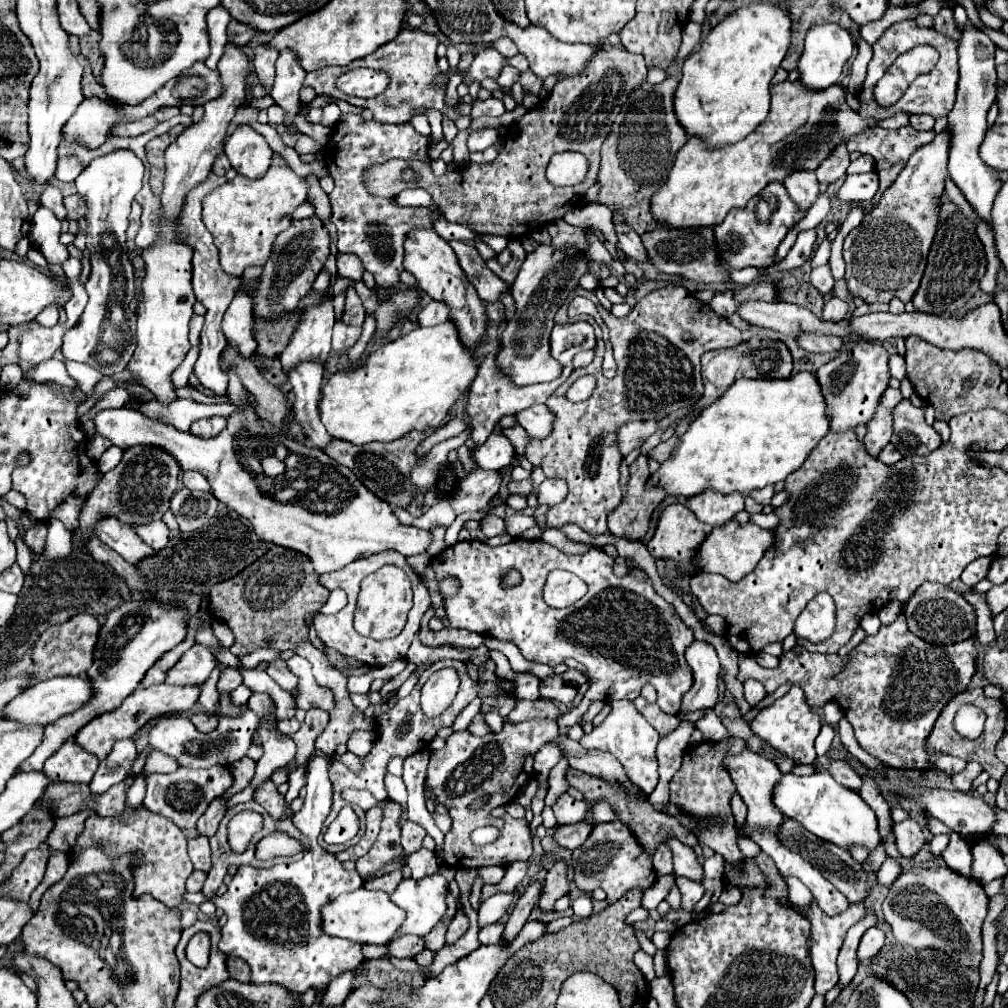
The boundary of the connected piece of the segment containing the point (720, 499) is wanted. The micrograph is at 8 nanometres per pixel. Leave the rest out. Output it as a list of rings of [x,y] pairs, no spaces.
[[[706,490],[688,500],[688,508],[706,524],[722,526],[734,518],[736,512],[744,510],[744,496],[740,492],[718,494],[716,490]]]

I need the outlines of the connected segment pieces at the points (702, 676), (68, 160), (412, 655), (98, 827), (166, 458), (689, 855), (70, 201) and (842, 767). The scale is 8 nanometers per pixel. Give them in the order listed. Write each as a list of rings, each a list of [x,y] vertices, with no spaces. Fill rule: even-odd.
[[[694,640],[686,648],[686,660],[694,672],[694,684],[690,692],[682,698],[680,712],[696,712],[704,708],[714,708],[718,700],[718,674],[720,674],[720,660],[710,642]]]
[[[60,156],[58,168],[56,168],[56,178],[62,182],[72,182],[78,178],[78,174],[82,170],[84,170],[84,164],[76,156]]]
[[[419,633],[415,638],[408,650],[408,660],[414,664],[422,664],[422,662],[436,662],[442,658],[454,658],[454,660],[468,660],[468,654],[456,648],[448,648],[448,646],[440,646],[440,648],[428,648],[423,646],[419,639]]]
[[[126,806],[119,816],[103,817],[92,815],[84,822],[84,832],[76,840],[76,848],[68,854],[70,858],[86,846],[104,844],[112,856],[128,854],[128,852],[142,852],[144,860],[134,868],[134,896],[140,894],[152,894],[166,906],[180,906],[184,902],[186,894],[186,878],[192,874],[194,866],[186,852],[186,836],[184,832],[172,822],[166,820],[166,816],[158,816],[156,812],[150,812],[145,806],[132,809]]]
[[[150,446],[126,448],[120,464],[106,472],[96,490],[92,490],[92,494],[88,496],[80,514],[80,528],[74,532],[74,548],[82,550],[86,536],[94,532],[94,524],[102,516],[116,516],[126,524],[146,524],[160,520],[170,508],[170,498],[174,496],[178,486],[178,474],[178,462],[174,462],[168,452]]]
[[[666,838],[664,842],[670,846],[674,854],[674,874],[686,876],[690,880],[702,880],[702,866],[698,864],[694,850],[682,844],[678,838]]]
[[[78,194],[66,196],[66,198],[64,198],[64,206],[66,206],[66,210],[68,210],[66,220],[82,220],[84,214],[86,214],[86,202],[84,202],[82,196],[78,196]]]
[[[820,756],[820,758],[814,760],[814,768],[816,768],[818,772],[828,770],[830,776],[832,776],[838,784],[848,786],[850,790],[856,790],[856,792],[858,792],[860,786],[862,786],[860,776],[850,768],[850,764],[846,764],[846,762],[842,762],[842,760],[828,760],[826,756]]]

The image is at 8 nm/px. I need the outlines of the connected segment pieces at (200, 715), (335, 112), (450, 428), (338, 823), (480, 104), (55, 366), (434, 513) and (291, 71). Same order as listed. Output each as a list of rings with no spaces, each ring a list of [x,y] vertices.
[[[194,712],[190,720],[200,732],[212,732],[218,726],[218,716],[210,712]]]
[[[329,103],[323,108],[323,115],[320,124],[333,126],[339,120],[341,111],[336,103]]]
[[[452,418],[448,424],[444,424],[442,428],[434,430],[422,444],[418,444],[416,454],[418,454],[418,456],[424,456],[424,454],[426,454],[432,446],[436,446],[438,442],[448,440],[448,438],[452,438],[452,436],[458,436],[458,434],[464,432],[464,430],[466,430],[466,422],[464,422],[462,418]]]
[[[344,806],[336,820],[326,830],[326,842],[328,844],[344,844],[358,832],[358,816],[350,806]]]
[[[488,98],[488,100],[474,100],[472,102],[472,118],[480,118],[480,116],[502,116],[506,112],[504,102],[498,98]]]
[[[50,358],[42,364],[38,364],[36,368],[28,370],[24,374],[26,380],[36,380],[36,382],[42,382],[42,380],[54,380],[54,382],[60,382],[60,384],[66,384],[66,386],[76,386],[76,382],[68,376],[68,372],[64,370],[64,364]]]
[[[448,500],[441,501],[430,507],[426,513],[419,518],[410,516],[404,508],[394,508],[394,514],[398,516],[398,520],[400,520],[402,524],[408,524],[408,526],[414,526],[424,530],[430,530],[437,525],[448,527],[456,518]]]
[[[286,48],[286,52],[280,52],[276,60],[276,80],[270,96],[280,108],[284,108],[288,120],[294,114],[298,114],[298,108],[300,108],[298,92],[304,84],[304,76],[306,76],[306,70],[298,64],[298,56],[294,56],[290,48]]]

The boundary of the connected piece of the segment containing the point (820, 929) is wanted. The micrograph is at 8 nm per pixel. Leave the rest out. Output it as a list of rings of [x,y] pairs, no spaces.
[[[816,902],[812,904],[806,918],[812,924],[812,946],[810,946],[810,958],[816,972],[814,990],[816,994],[826,994],[832,990],[838,982],[836,972],[836,956],[844,942],[844,936],[852,924],[856,924],[866,914],[866,908],[862,904],[850,904],[846,912],[840,916],[826,916]]]

